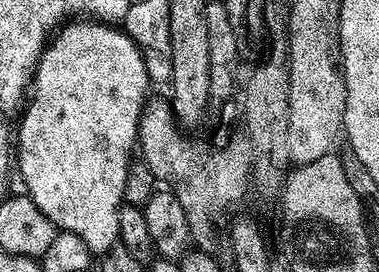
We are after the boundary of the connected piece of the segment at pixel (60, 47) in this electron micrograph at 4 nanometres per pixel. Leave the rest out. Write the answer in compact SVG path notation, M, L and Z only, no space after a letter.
M70 21L67 23L70 24L43 46L42 56L38 59L38 66L34 69L32 90L21 112L21 115L23 114L22 124L19 125L18 131L16 127L16 171L22 174L22 179L26 182L25 194L29 195L30 200L52 220L58 231L76 233L76 237L81 237L84 245L88 245L90 252L101 253L119 242L118 213L124 206L125 181L132 166L130 154L138 147L138 126L142 120L142 112L146 110L148 102L146 94L152 90L152 84L144 69L144 57L136 44L126 35L125 30L106 21Z

